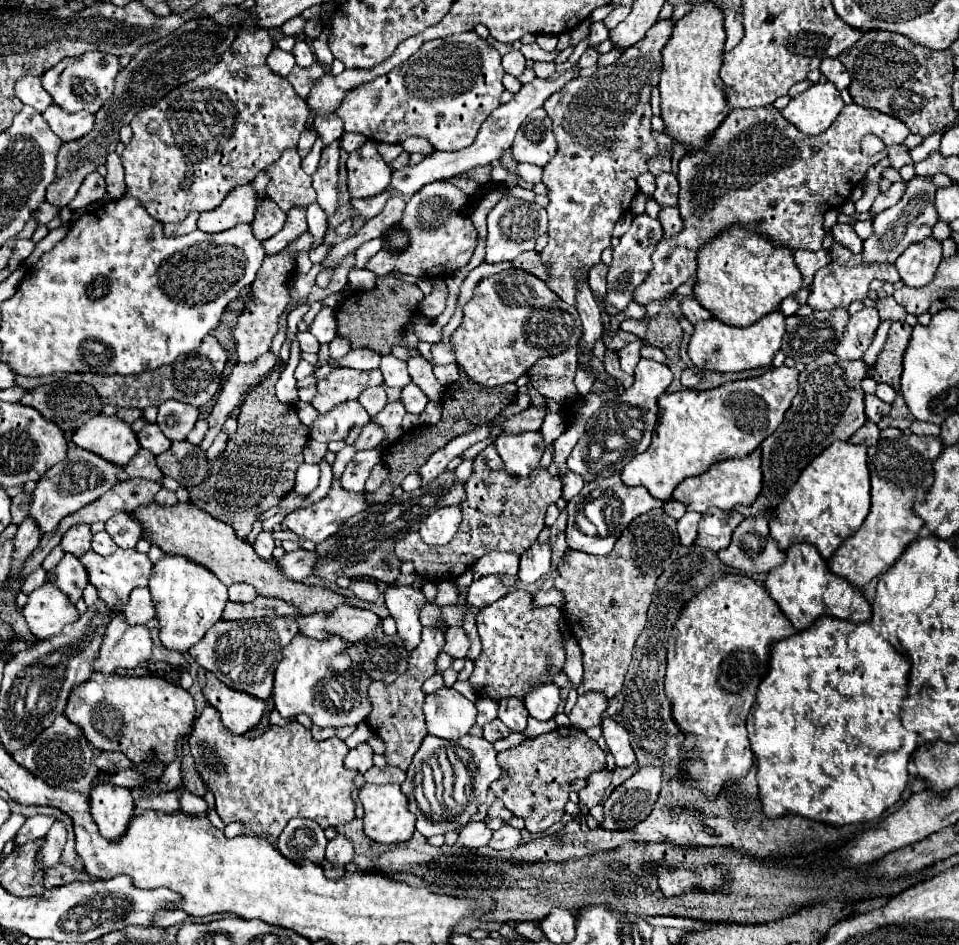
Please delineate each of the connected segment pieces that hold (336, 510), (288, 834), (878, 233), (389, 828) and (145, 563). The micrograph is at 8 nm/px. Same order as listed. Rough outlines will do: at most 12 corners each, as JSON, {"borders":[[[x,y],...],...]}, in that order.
{"borders":[[[333,481],[329,495],[283,523],[321,543],[369,505]],[[291,819],[277,851],[321,865],[327,839],[309,819]],[[913,177],[873,219],[865,261],[895,263],[931,235],[937,187]],[[365,785],[365,835],[409,841],[415,815],[399,785]],[[135,549],[79,557],[105,605],[147,587],[153,563]]]}

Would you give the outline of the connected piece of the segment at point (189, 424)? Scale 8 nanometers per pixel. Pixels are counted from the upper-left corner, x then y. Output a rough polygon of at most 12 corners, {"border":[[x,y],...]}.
{"border":[[179,401],[159,405],[157,425],[171,441],[183,441],[199,409]]}

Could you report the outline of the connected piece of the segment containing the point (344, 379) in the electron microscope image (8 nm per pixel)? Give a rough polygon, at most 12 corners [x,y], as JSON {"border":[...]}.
{"border":[[333,369],[317,383],[319,413],[383,385],[379,369]]}

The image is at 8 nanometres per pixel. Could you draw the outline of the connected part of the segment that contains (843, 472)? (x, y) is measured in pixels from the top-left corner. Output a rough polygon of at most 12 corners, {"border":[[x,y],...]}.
{"border":[[833,441],[769,519],[829,559],[871,505],[867,445]]}

